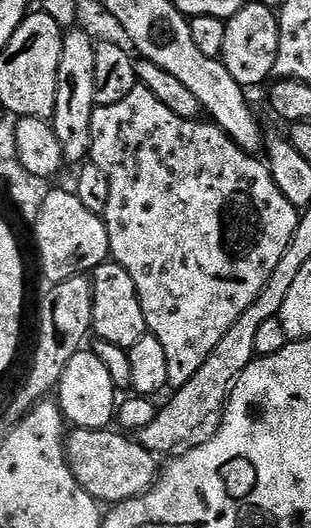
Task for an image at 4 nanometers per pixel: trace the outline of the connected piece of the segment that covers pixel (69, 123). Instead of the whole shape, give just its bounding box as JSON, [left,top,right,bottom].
[52,29,96,165]

